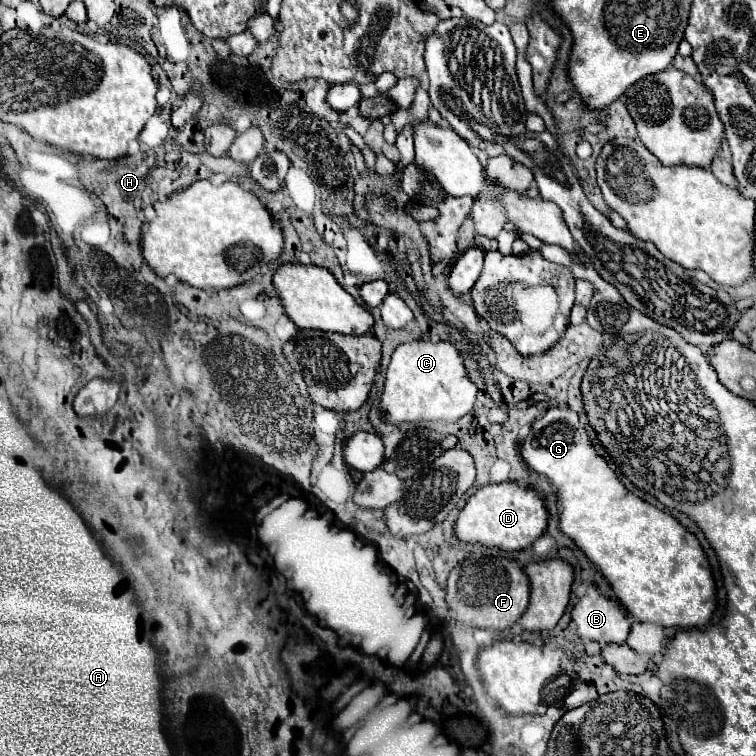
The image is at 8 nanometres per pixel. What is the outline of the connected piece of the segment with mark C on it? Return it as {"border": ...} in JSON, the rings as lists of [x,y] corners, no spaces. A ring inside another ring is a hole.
{"border":[[[406,342],[400,344],[392,354],[378,410],[390,424],[418,420],[448,424],[460,420],[474,408],[476,392],[476,386],[466,376],[464,360],[450,342]]]}

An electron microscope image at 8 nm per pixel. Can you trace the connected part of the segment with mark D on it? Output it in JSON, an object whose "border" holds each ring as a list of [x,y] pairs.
{"border":[[[514,482],[492,484],[480,488],[468,498],[454,524],[454,536],[464,544],[482,544],[488,548],[494,546],[506,552],[516,552],[526,550],[542,536],[546,520],[548,512],[536,490],[522,488]]]}

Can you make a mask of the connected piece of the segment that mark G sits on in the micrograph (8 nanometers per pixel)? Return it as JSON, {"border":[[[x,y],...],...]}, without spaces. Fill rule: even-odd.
{"border":[[[564,408],[564,412],[546,410],[538,420],[534,420],[526,440],[520,442],[520,454],[530,470],[544,474],[552,482],[560,502],[562,534],[572,538],[584,556],[600,570],[628,614],[636,616],[640,622],[652,622],[664,628],[704,626],[710,620],[716,608],[714,576],[698,540],[670,514],[640,500],[624,488],[604,458],[592,450],[592,444],[586,436],[586,430],[580,426],[576,412],[568,408]]]}

